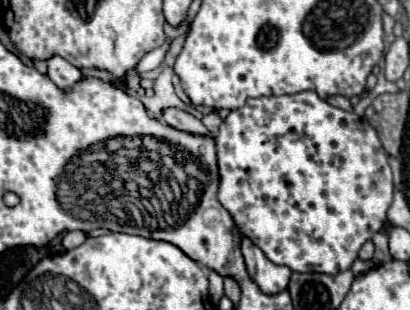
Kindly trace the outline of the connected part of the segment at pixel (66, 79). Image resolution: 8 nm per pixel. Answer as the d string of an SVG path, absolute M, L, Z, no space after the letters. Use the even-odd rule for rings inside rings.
M52 55L48 61L48 77L62 89L68 89L70 85L74 85L74 81L82 79L80 69L76 69L74 65L70 65L66 59L62 59L60 55Z

